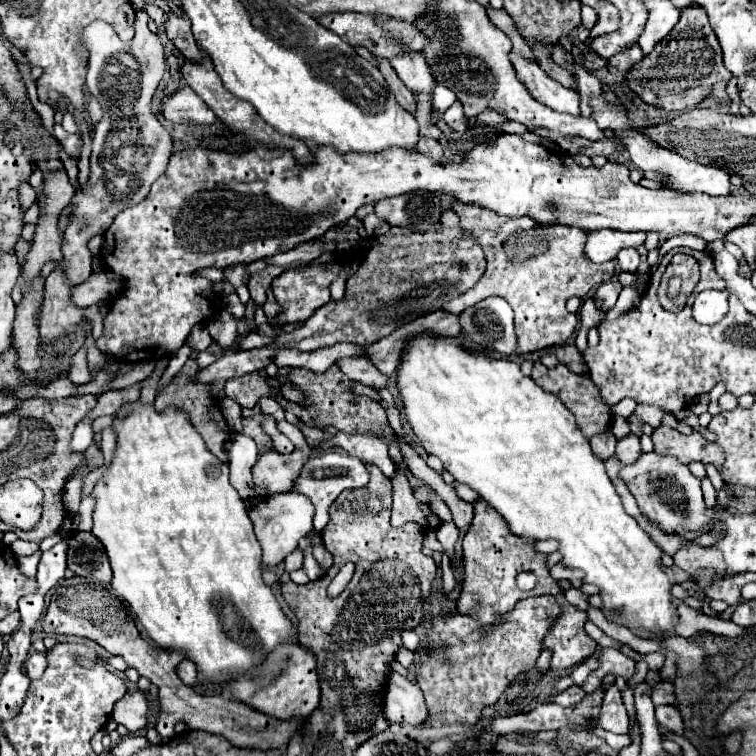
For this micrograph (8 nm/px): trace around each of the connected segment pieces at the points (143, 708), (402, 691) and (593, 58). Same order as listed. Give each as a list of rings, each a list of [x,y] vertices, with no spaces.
[[[128,691],[112,711],[112,719],[128,729],[128,733],[136,733],[148,725],[148,699],[142,691]]]
[[[398,673],[390,675],[390,683],[386,687],[384,715],[390,723],[424,725],[424,721],[428,719],[428,709],[420,687]]]
[[[586,53],[586,57],[584,57],[583,61],[584,67],[590,72],[605,67],[607,64],[608,60],[598,57],[596,53]]]

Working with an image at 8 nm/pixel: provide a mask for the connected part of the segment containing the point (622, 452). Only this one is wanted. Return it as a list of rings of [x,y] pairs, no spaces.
[[[630,433],[630,435],[618,439],[618,443],[616,443],[616,457],[618,457],[622,463],[628,463],[628,461],[632,461],[632,459],[638,459],[640,453],[642,453],[642,449],[640,449],[638,435]]]

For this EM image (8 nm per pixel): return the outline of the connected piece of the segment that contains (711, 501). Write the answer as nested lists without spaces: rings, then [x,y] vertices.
[[[708,477],[702,479],[702,491],[704,491],[704,501],[706,501],[706,505],[708,505],[708,507],[716,505],[716,489],[714,489],[714,485],[710,483]]]

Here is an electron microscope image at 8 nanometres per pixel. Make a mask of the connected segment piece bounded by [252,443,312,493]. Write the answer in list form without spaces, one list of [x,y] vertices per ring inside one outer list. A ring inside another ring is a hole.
[[[308,443],[304,447],[296,447],[290,455],[280,455],[272,449],[262,451],[252,467],[254,485],[270,493],[288,491],[290,483],[294,483],[294,475],[298,475],[298,467],[306,463],[310,453],[312,449],[308,447]]]

